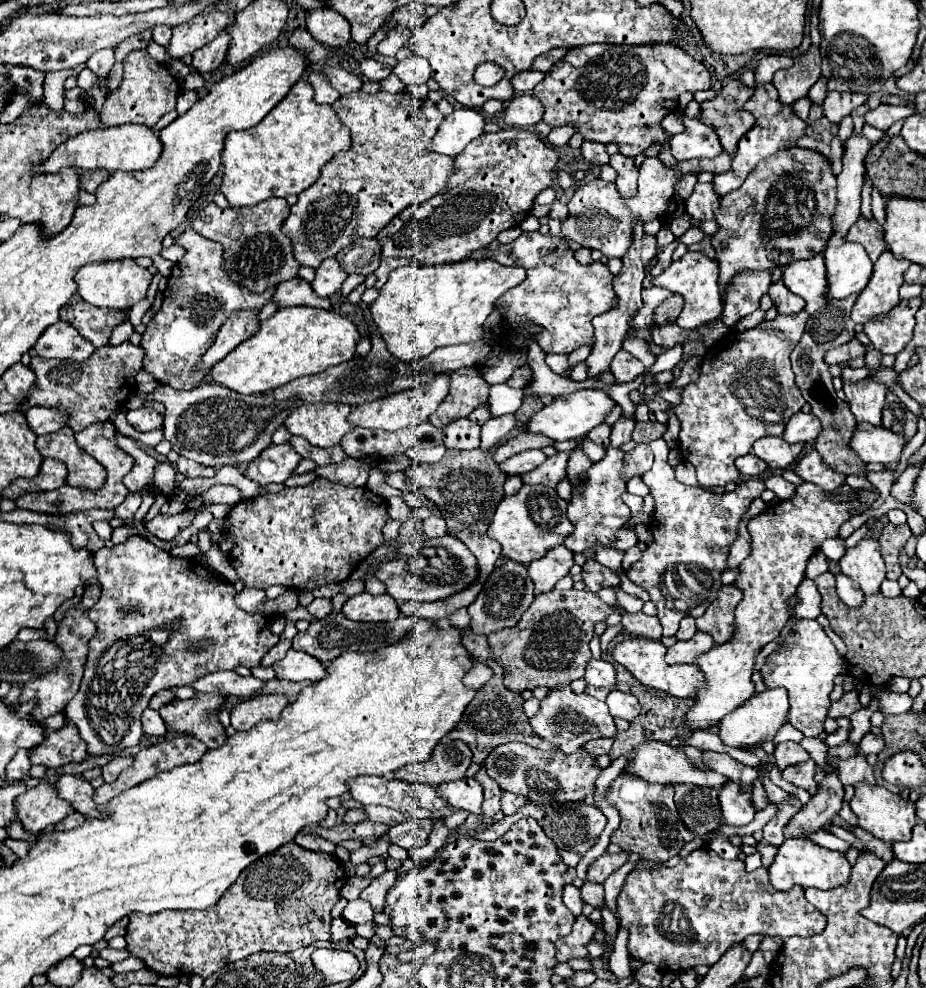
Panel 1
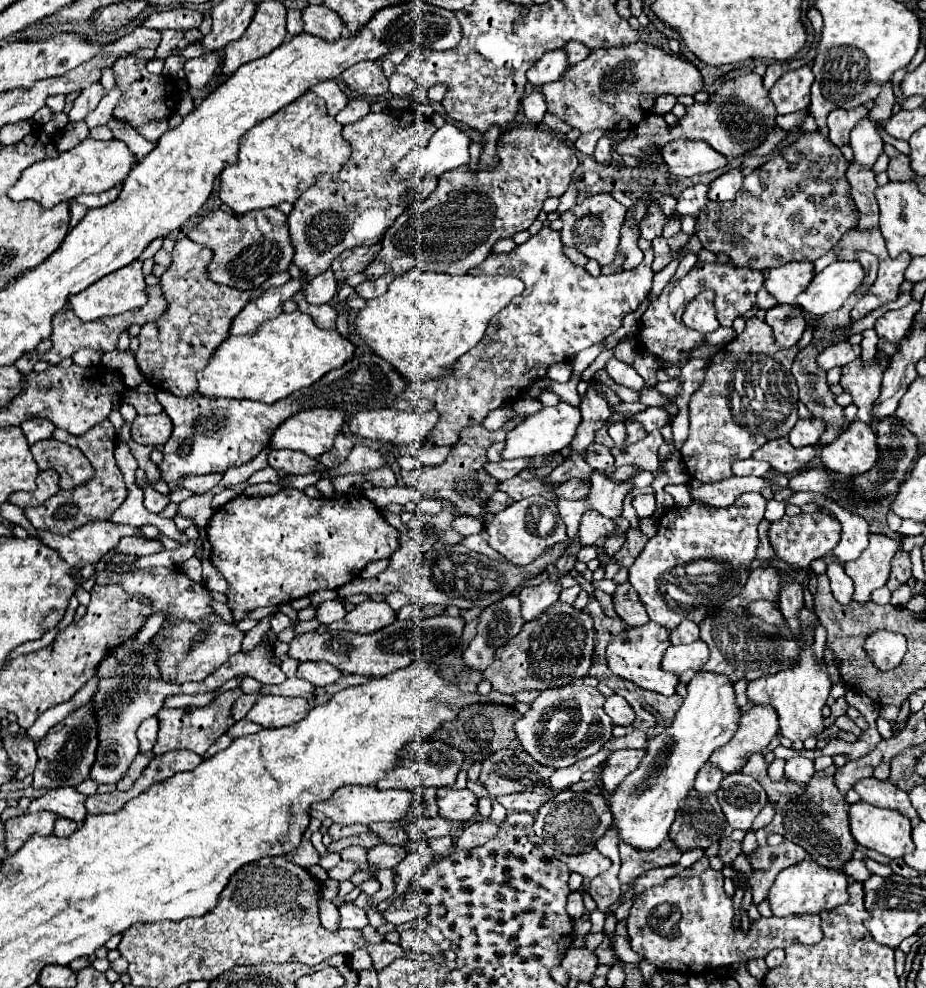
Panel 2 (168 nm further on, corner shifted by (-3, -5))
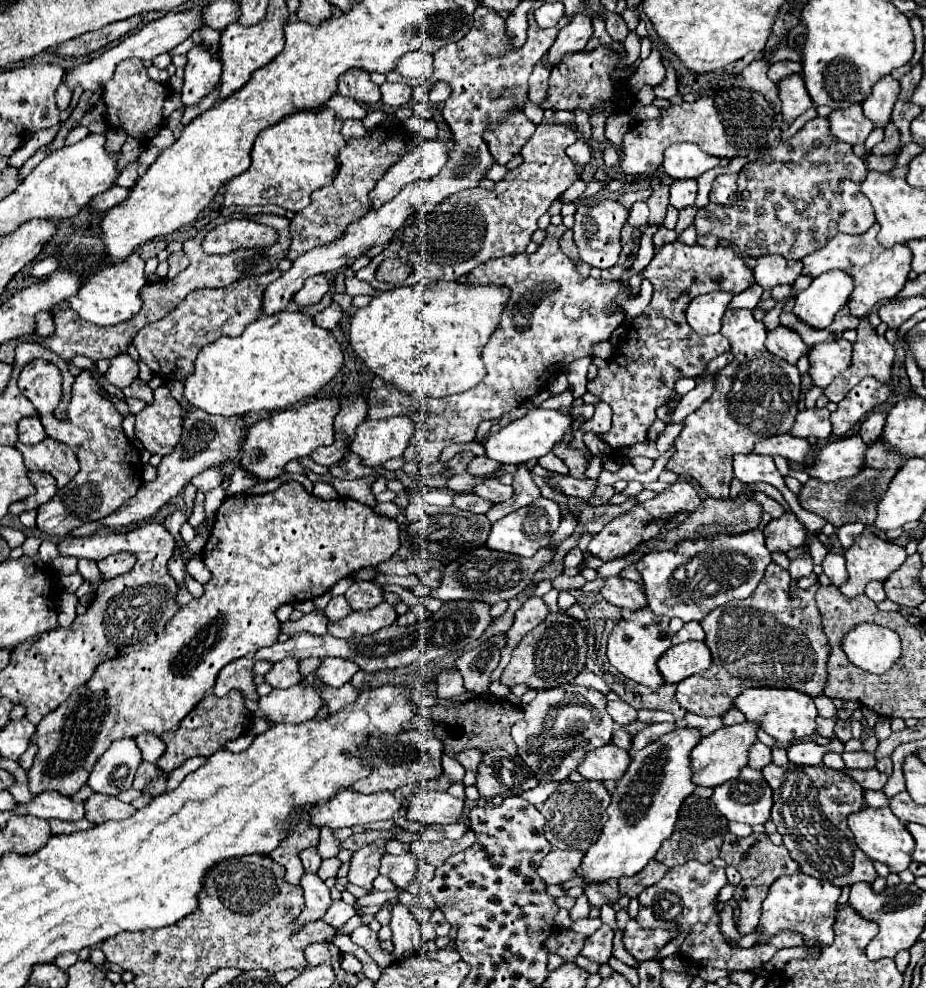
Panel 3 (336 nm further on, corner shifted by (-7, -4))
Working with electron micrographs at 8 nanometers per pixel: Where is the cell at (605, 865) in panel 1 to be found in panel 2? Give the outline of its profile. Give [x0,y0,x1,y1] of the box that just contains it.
[557,849,611,879]

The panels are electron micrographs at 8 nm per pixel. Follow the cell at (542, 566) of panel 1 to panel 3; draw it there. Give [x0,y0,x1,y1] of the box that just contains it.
[501,596,549,668]

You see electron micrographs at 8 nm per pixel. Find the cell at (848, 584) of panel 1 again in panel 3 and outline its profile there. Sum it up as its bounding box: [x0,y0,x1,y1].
[821,554,849,588]

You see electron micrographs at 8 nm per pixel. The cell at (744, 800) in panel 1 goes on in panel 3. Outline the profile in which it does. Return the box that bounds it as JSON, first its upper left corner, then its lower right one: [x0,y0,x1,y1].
[711,766,773,826]

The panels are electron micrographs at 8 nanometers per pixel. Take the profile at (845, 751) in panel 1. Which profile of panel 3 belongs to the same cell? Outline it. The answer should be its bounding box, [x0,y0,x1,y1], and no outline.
[761,764,877,886]

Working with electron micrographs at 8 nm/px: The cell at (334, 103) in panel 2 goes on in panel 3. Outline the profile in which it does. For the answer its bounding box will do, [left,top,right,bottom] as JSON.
[327,94,367,120]

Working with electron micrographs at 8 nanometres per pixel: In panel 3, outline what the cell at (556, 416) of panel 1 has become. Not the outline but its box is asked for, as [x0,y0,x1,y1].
[485,408,573,464]

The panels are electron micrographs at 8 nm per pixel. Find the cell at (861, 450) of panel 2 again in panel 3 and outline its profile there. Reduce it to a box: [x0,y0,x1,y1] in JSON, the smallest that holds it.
[809,434,869,482]

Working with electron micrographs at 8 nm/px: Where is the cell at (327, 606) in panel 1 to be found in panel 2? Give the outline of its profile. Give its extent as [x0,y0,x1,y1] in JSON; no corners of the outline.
[317,601,345,625]

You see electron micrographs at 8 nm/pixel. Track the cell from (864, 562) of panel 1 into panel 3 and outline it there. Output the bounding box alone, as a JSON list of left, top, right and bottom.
[841,530,907,598]

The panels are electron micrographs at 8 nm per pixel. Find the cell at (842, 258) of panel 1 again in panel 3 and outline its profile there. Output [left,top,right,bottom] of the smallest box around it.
[793,270,853,328]

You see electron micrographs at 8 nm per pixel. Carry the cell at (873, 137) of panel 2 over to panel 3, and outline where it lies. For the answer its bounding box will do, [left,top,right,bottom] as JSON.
[863,76,899,128]

